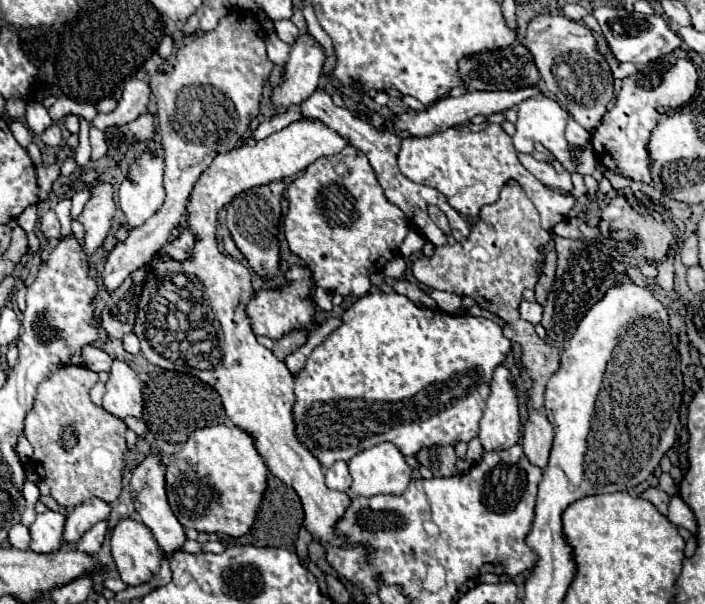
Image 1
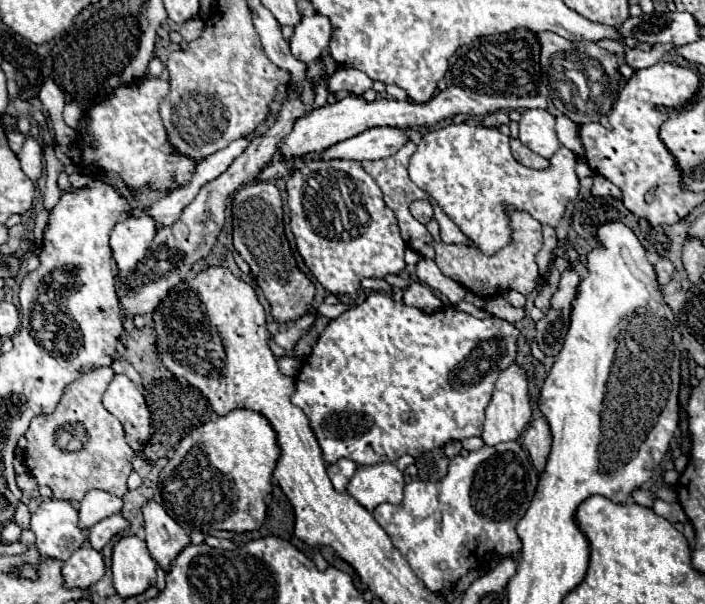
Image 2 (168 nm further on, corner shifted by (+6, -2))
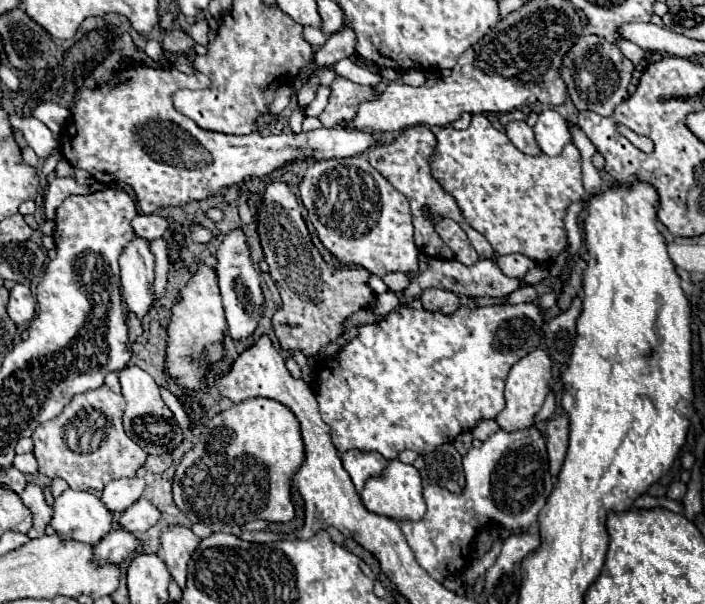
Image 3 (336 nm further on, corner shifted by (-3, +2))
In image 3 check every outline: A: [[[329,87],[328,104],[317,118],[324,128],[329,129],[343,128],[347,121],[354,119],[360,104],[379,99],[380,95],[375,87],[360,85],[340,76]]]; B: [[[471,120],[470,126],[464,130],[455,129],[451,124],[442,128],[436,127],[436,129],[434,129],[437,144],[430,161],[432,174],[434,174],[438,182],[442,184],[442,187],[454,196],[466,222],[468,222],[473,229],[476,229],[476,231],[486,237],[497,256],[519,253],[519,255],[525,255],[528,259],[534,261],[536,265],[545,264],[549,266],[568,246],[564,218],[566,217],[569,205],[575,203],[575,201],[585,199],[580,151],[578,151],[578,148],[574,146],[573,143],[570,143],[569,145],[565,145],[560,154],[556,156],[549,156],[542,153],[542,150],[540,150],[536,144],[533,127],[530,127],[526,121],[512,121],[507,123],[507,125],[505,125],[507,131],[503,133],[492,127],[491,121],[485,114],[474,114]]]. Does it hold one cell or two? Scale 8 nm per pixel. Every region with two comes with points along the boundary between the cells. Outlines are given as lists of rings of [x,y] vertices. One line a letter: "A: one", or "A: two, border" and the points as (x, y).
A: one
B: two, border (506, 133), (512, 143), (527, 155), (541, 153)

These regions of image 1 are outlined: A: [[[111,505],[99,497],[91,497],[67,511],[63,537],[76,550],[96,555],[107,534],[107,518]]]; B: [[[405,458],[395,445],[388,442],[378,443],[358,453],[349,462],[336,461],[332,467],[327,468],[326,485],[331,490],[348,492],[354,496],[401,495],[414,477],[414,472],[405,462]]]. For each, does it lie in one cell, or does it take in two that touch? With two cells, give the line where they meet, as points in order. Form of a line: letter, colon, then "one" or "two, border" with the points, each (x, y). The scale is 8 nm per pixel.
A: two, border (105, 521), (100, 520), (93, 524), (74, 545)
B: two, border (348, 462), (347, 466), (351, 477), (350, 492)

